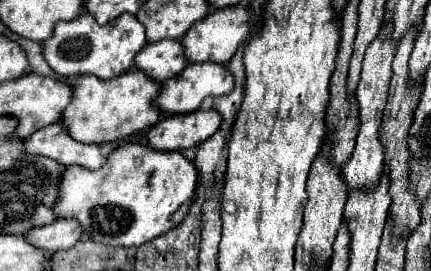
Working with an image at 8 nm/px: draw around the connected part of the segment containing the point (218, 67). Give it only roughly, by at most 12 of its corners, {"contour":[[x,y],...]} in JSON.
{"contour":[[192,62],[162,84],[164,114],[188,114],[234,90],[228,66]]}

